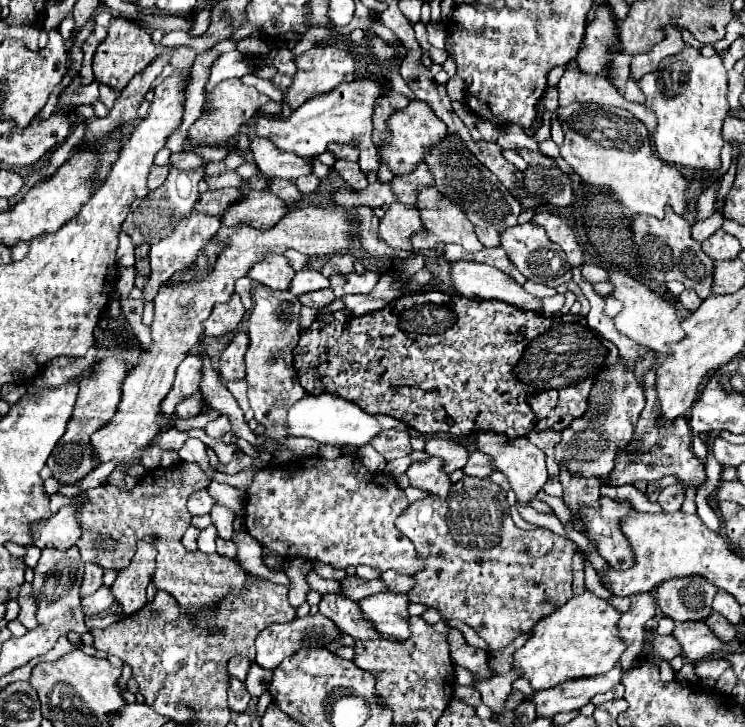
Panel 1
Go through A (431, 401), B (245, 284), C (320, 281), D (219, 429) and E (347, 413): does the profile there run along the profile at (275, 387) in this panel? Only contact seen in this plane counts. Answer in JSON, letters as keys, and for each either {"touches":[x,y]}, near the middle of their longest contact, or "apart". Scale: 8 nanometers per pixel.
{"A":{"touches":[296,367]},"B":{"touches":[252,297]},"C":{"touches":[292,293]},"D":"apart","E":{"touches":[286,414]}}

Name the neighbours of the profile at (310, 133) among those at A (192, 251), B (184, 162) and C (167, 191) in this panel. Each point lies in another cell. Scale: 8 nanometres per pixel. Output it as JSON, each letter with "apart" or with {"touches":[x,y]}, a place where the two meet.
{"A":"apart","B":"apart","C":"apart"}

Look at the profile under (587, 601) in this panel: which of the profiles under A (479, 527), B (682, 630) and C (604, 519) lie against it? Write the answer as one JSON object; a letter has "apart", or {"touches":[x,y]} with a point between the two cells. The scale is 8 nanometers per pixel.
{"A":{"touches":[552,611]},"B":"apart","C":"apart"}

